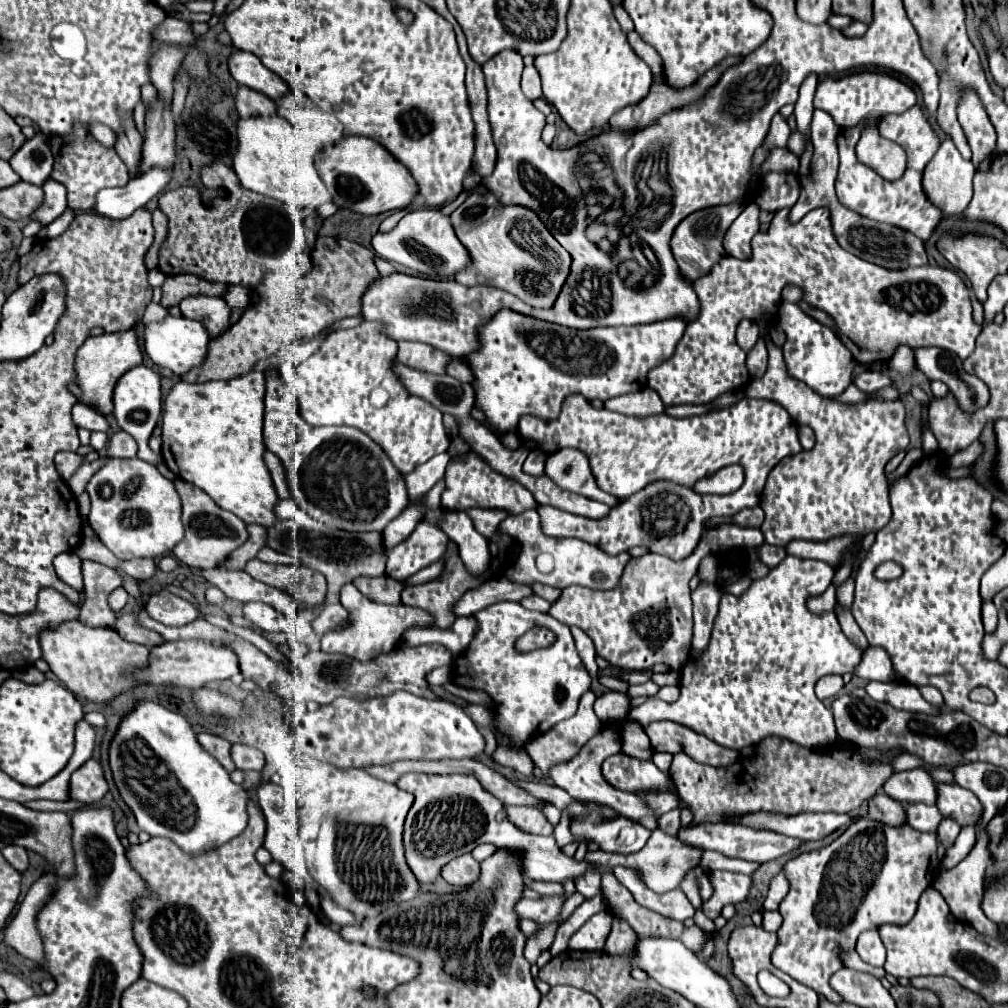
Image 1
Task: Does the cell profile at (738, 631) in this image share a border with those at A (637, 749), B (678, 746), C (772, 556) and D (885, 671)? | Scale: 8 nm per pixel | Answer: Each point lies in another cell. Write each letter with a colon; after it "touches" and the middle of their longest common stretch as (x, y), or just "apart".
A: touches (636, 722)
B: touches (695, 731)
C: touches (779, 564)
D: touches (859, 662)

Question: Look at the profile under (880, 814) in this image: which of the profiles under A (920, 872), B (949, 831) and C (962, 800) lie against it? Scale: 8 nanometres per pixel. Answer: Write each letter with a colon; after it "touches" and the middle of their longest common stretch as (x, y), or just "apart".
A: touches (884, 824)
B: apart
C: apart

